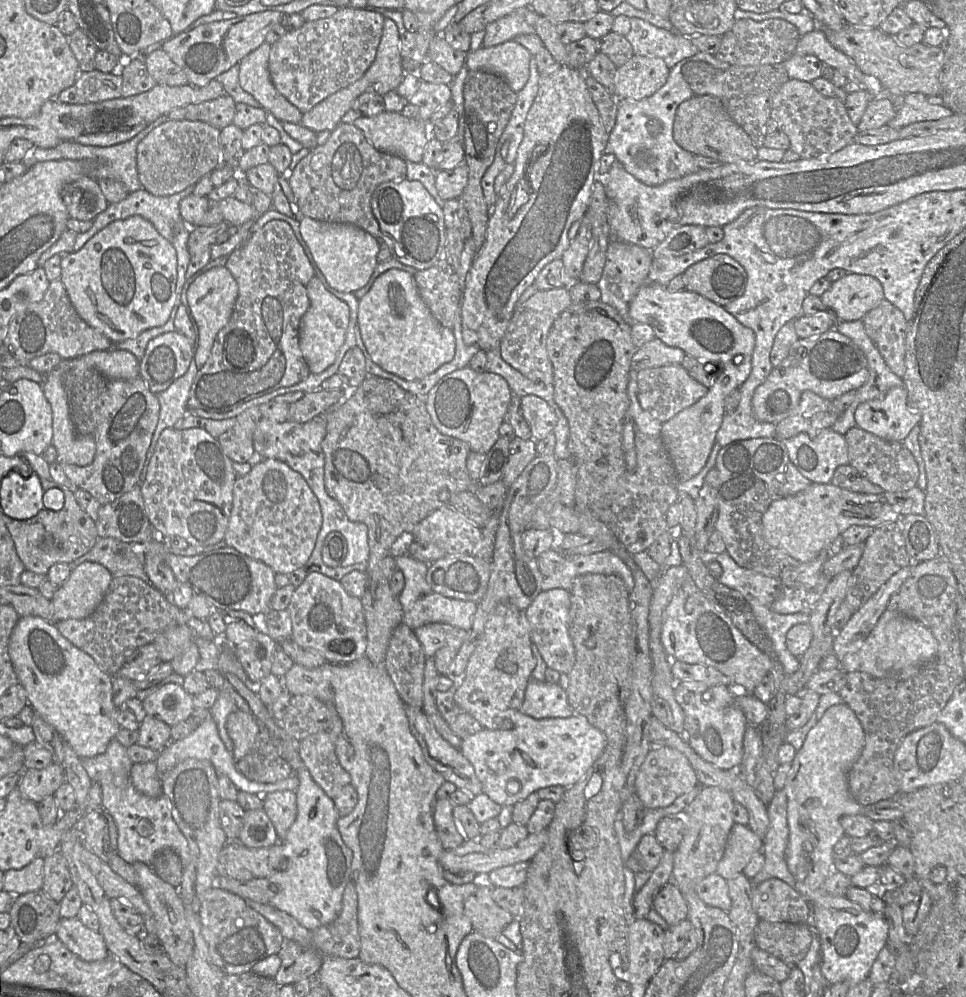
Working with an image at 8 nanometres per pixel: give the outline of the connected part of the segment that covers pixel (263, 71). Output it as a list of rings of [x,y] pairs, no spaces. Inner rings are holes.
[[[264,41],[257,49],[250,52],[239,62],[239,83],[244,91],[251,94],[266,112],[271,112],[280,122],[301,124],[303,113],[290,103],[275,88],[269,72],[271,44]]]

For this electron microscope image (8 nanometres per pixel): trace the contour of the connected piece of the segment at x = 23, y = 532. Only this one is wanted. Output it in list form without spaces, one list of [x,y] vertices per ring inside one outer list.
[[[40,478],[44,492],[59,489],[64,493],[64,506],[55,511],[44,508],[27,520],[16,520],[4,516],[3,520],[14,541],[17,554],[25,569],[47,575],[56,563],[70,563],[88,553],[99,539],[95,521],[80,507],[71,489],[58,484],[53,479]]]

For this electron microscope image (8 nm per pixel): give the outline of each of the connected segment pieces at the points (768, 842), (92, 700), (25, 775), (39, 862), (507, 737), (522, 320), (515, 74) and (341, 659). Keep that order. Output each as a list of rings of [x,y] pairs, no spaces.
[[[776,790],[767,806],[769,826],[761,853],[765,863],[761,871],[750,879],[753,889],[762,882],[778,878],[795,888],[794,876],[785,859],[789,828],[787,822],[787,797],[784,790]]]
[[[38,616],[19,618],[10,636],[9,656],[35,713],[53,726],[81,759],[104,753],[121,729],[118,722],[120,710],[113,703],[113,677],[102,671],[90,655],[69,642],[55,623]]]
[[[51,763],[44,769],[24,769],[17,788],[24,799],[39,803],[45,797],[53,796],[64,782],[63,766]]]
[[[37,858],[22,869],[4,872],[3,890],[8,893],[26,894],[39,890],[43,886],[44,859]]]
[[[508,709],[500,716],[510,719],[513,727],[507,730],[483,728],[462,739],[459,749],[473,765],[475,774],[482,783],[483,793],[502,807],[513,806],[541,788],[556,785],[568,788],[574,785],[580,781],[606,747],[605,734],[580,714],[568,718],[535,719],[519,710]]]
[[[567,287],[538,290],[518,304],[500,342],[503,360],[536,384],[553,385],[553,366],[547,353],[547,338],[553,322],[572,305]]]
[[[511,40],[469,51],[465,64],[469,71],[489,71],[499,75],[517,93],[529,79],[531,58],[529,50]]]
[[[317,572],[310,573],[304,579],[304,581],[298,587],[296,587],[287,610],[290,614],[290,618],[292,621],[292,640],[302,648],[316,650],[317,652],[319,652],[324,656],[324,658],[327,660],[328,663],[332,663],[332,664],[348,664],[366,656],[367,632],[366,632],[365,615],[364,615],[364,610],[363,610],[361,600],[359,598],[351,596],[343,588],[343,586],[339,581],[327,577],[321,573],[317,573]]]

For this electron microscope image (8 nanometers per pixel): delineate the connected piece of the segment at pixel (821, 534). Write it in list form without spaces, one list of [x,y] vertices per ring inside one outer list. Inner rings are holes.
[[[811,483],[804,490],[774,500],[761,518],[765,541],[800,562],[807,562],[824,550],[844,530],[853,525],[878,527],[899,522],[900,514],[882,494],[864,494],[840,488],[831,483]]]

